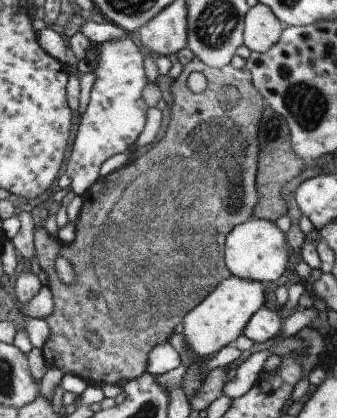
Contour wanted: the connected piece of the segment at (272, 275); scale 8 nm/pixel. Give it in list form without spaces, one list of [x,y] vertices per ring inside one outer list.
[[[250,218],[247,222],[236,226],[228,234],[226,246],[225,258],[229,271],[239,278],[270,284],[270,281],[276,281],[282,275],[282,271],[286,269],[288,251],[286,251],[285,234],[272,220]]]

